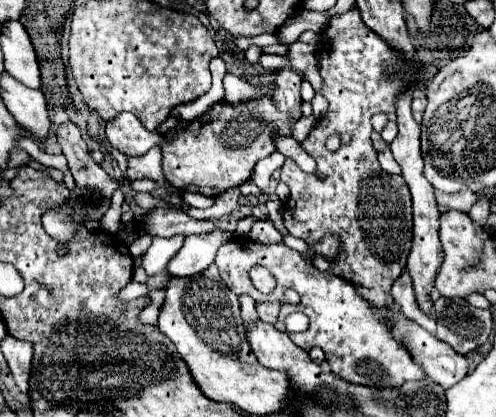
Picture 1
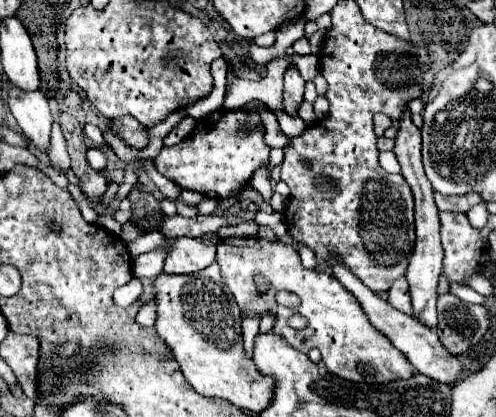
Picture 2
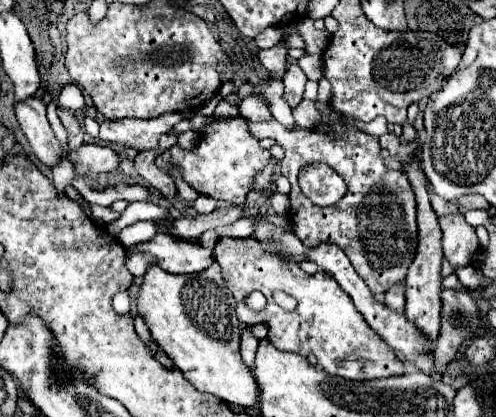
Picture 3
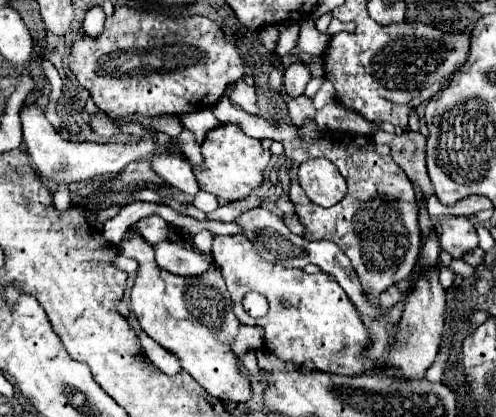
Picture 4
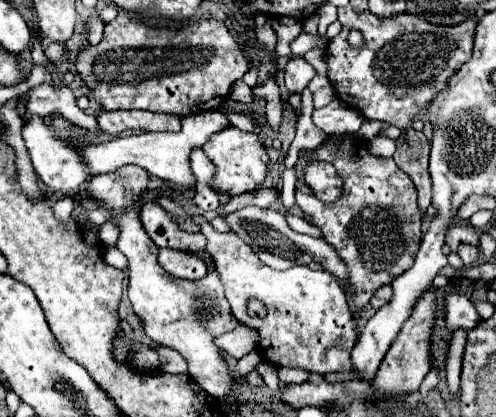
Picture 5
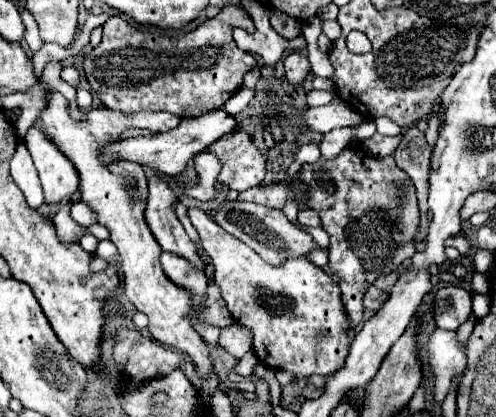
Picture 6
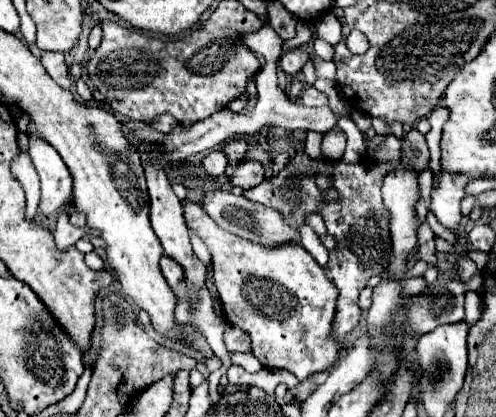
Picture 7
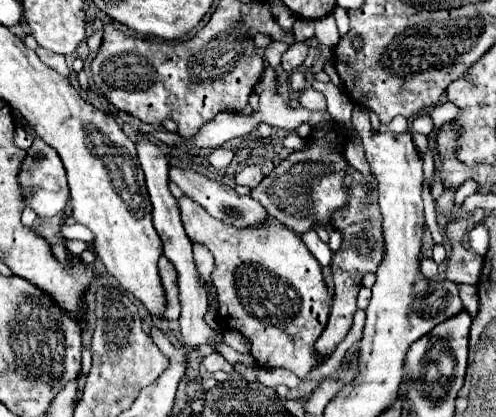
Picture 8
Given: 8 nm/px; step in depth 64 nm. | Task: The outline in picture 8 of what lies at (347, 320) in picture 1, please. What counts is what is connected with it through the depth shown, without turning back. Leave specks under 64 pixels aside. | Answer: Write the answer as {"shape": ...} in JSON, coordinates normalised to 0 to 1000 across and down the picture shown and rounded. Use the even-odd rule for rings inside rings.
{"shape":[[[375,470],[359,475],[359,499],[383,580],[415,590],[431,614],[427,676],[435,691],[444,777],[456,791],[476,791],[504,815],[508,854],[528,882],[577,882],[601,906],[617,906],[617,897],[641,873],[633,820],[661,772],[669,705],[657,695],[641,624],[617,595],[609,571],[560,528],[536,528],[532,537],[472,547],[456,532],[427,523],[403,489]]]}

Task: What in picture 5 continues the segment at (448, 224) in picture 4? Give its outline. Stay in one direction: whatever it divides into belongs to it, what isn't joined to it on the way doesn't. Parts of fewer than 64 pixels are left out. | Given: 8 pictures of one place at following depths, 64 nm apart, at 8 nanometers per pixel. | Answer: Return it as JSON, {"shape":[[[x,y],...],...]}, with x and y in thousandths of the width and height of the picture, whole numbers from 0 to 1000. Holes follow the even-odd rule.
{"shape":[[[915,542],[915,547],[903,552],[899,585],[907,590],[911,604],[919,604],[931,580],[944,580],[952,590],[964,585],[964,566],[960,566],[960,552],[952,542]]]}

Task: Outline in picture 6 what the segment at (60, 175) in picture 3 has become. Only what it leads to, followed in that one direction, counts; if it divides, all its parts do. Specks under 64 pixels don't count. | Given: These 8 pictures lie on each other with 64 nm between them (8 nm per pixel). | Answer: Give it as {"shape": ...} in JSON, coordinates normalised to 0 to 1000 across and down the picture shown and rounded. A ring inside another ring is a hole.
{"shape":[[[133,484],[117,504],[117,513],[109,518],[109,542],[113,542],[113,561],[117,561],[121,580],[157,580],[169,561],[190,561],[194,571],[218,571],[218,556],[210,556],[210,547],[202,547],[202,542],[177,542],[177,547],[157,542],[141,523],[141,484]]]}

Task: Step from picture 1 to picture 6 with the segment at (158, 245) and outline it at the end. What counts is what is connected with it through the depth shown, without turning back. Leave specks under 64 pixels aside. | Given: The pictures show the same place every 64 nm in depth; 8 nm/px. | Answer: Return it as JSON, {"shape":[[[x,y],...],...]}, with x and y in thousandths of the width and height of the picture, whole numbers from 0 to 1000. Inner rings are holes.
{"shape":[[[202,576],[194,609],[206,614],[210,624],[218,624],[218,628],[234,628],[234,595],[222,576]]]}

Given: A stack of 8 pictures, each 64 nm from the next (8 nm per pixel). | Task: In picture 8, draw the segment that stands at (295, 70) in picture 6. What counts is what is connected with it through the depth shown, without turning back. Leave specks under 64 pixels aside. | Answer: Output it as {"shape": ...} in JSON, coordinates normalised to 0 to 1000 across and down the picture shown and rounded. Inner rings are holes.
{"shape":[[[617,96],[593,101],[569,134],[569,163],[577,173],[593,173],[597,163],[609,158],[609,149],[617,144],[617,129],[621,129],[621,101]]]}

